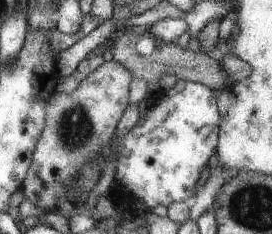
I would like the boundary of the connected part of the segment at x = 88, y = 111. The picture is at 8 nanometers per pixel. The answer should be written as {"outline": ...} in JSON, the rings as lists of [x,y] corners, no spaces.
{"outline":[[[115,60],[104,61],[89,72],[70,94],[53,91],[46,106],[45,127],[36,143],[29,170],[19,189],[23,199],[37,207],[55,208],[56,199],[63,197],[82,205],[89,190],[96,185],[98,171],[92,161],[100,147],[113,138],[115,125],[128,105],[132,72]]]}

